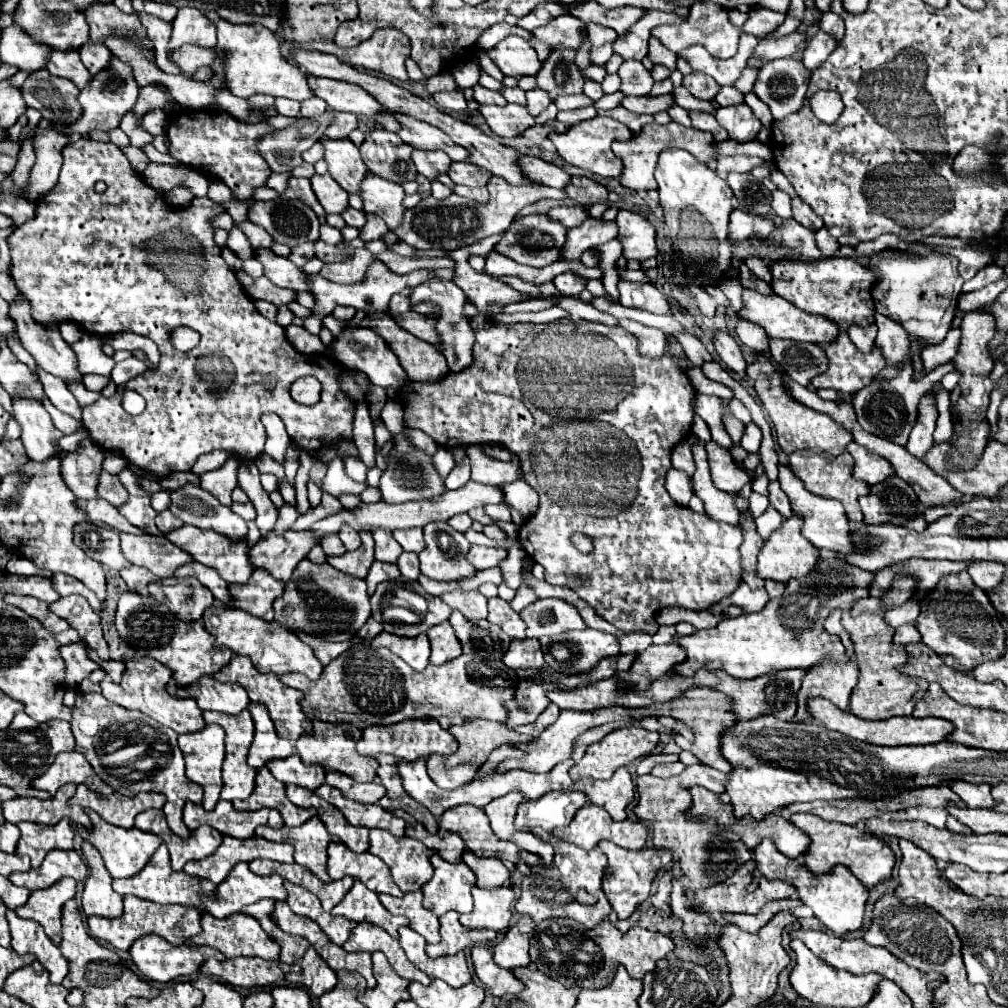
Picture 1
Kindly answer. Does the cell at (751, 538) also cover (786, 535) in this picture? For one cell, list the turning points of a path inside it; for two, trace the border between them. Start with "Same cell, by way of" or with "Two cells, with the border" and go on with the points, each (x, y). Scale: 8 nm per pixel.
Two cells, with the border (764, 541), (763, 547), (761, 548), (761, 551), (758, 555), (758, 566), (756, 569), (758, 577), (764, 578), (764, 581)

